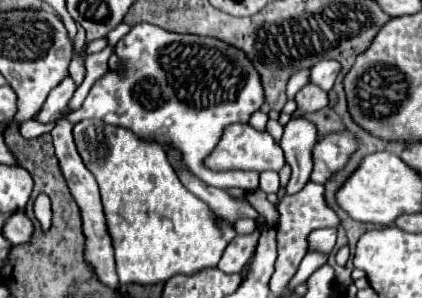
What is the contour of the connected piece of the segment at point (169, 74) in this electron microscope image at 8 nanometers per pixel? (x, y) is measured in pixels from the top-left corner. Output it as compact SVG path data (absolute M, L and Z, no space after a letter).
M136 24L114 48L116 56L120 58L122 70L108 70L102 78L94 82L90 88L84 104L80 110L68 114L72 124L82 120L102 120L106 124L122 126L132 130L138 138L154 140L164 148L174 148L180 152L182 166L198 180L216 186L216 188L240 188L240 190L256 190L258 188L258 172L242 172L242 170L228 170L228 172L212 172L202 166L204 156L214 150L218 138L222 136L224 126L232 122L248 122L250 114L256 112L262 102L262 84L258 82L258 72L242 56L242 50L234 50L234 46L226 46L214 38L206 36L192 36L192 34L174 34L166 32L154 24Z

